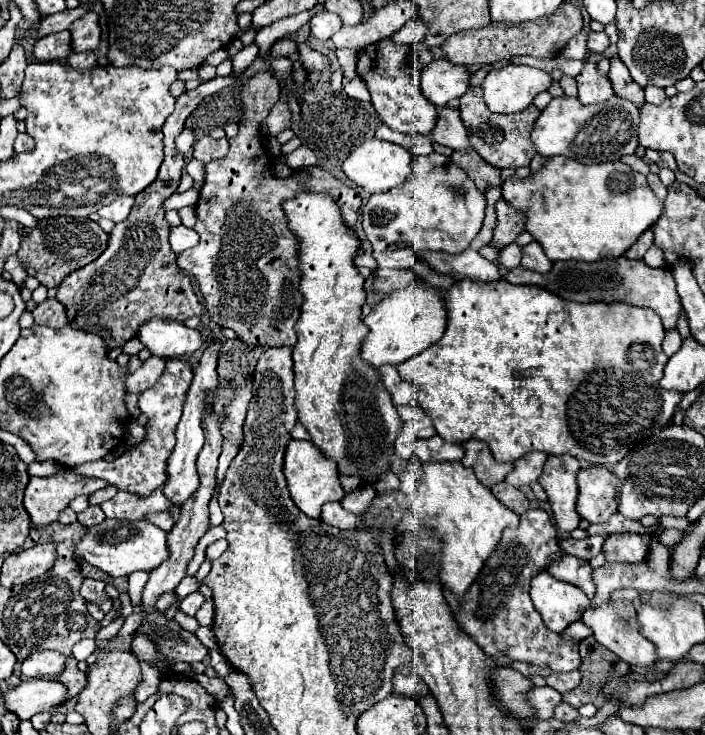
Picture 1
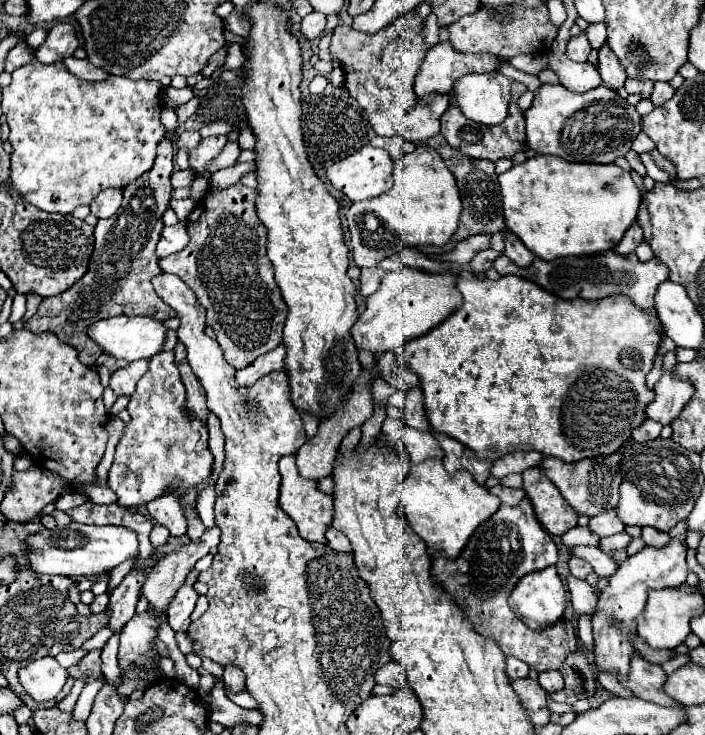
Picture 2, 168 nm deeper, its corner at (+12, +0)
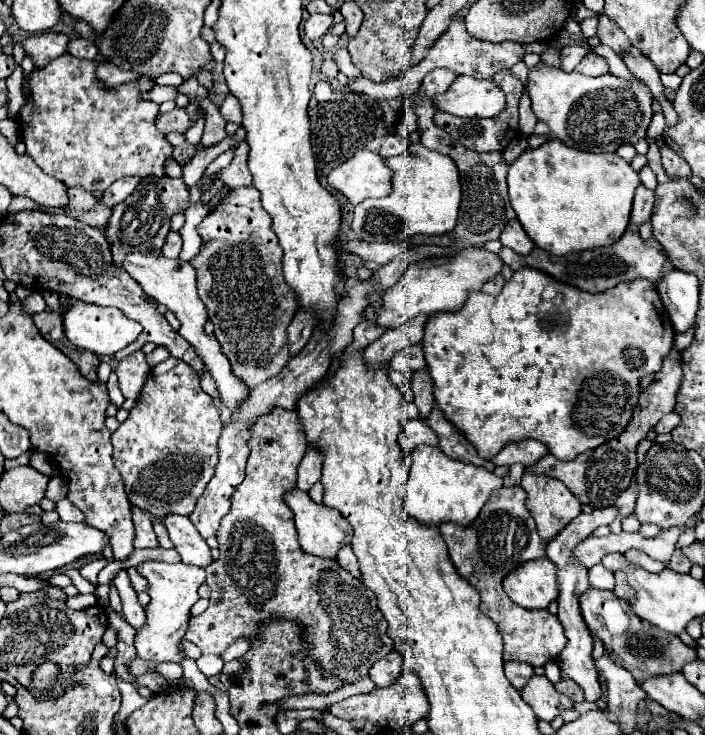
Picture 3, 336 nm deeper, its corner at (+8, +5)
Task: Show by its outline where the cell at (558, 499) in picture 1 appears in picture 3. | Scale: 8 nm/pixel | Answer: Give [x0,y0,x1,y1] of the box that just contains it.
[520,473,580,541]

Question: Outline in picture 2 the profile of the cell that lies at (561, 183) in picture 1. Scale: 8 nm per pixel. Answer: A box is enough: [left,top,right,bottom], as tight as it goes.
[498,156,640,260]

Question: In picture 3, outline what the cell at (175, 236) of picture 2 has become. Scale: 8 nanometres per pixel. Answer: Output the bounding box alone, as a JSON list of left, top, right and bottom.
[162,231,182,259]

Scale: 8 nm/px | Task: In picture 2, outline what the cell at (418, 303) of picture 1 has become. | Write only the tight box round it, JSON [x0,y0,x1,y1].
[352,266,462,352]

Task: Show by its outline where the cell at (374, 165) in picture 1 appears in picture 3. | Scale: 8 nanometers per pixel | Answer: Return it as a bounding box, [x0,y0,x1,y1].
[328,151,392,205]

